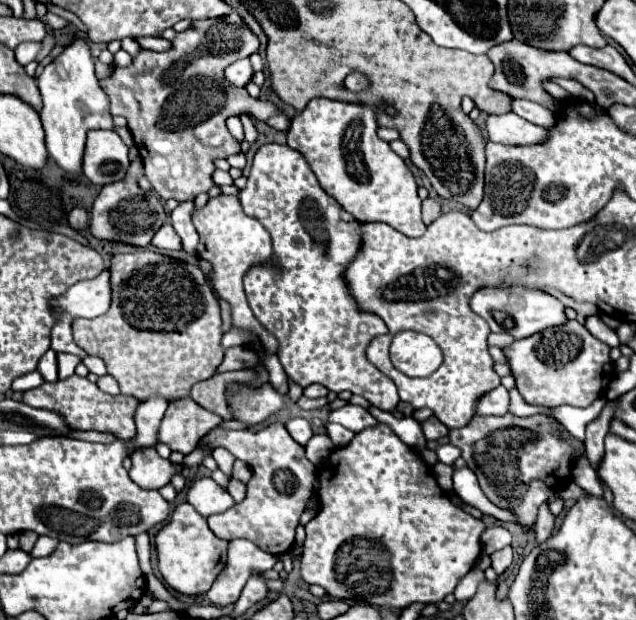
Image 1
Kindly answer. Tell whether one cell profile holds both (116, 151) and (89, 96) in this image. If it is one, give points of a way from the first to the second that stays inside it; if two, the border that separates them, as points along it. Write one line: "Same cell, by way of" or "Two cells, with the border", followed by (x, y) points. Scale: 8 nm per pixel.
Two cells, with the border (82, 175), (87, 134), (91, 130), (116, 131), (123, 140), (123, 143), (129, 148)

